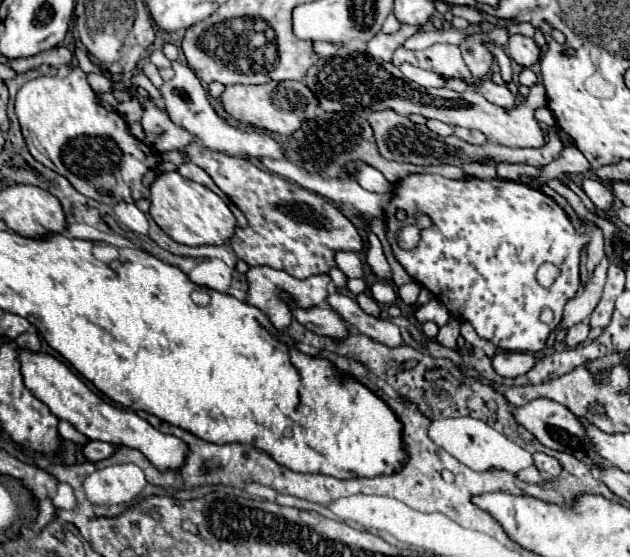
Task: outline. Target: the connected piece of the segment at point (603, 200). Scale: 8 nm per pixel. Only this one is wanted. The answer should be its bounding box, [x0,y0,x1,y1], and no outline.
[581,178,613,210]

